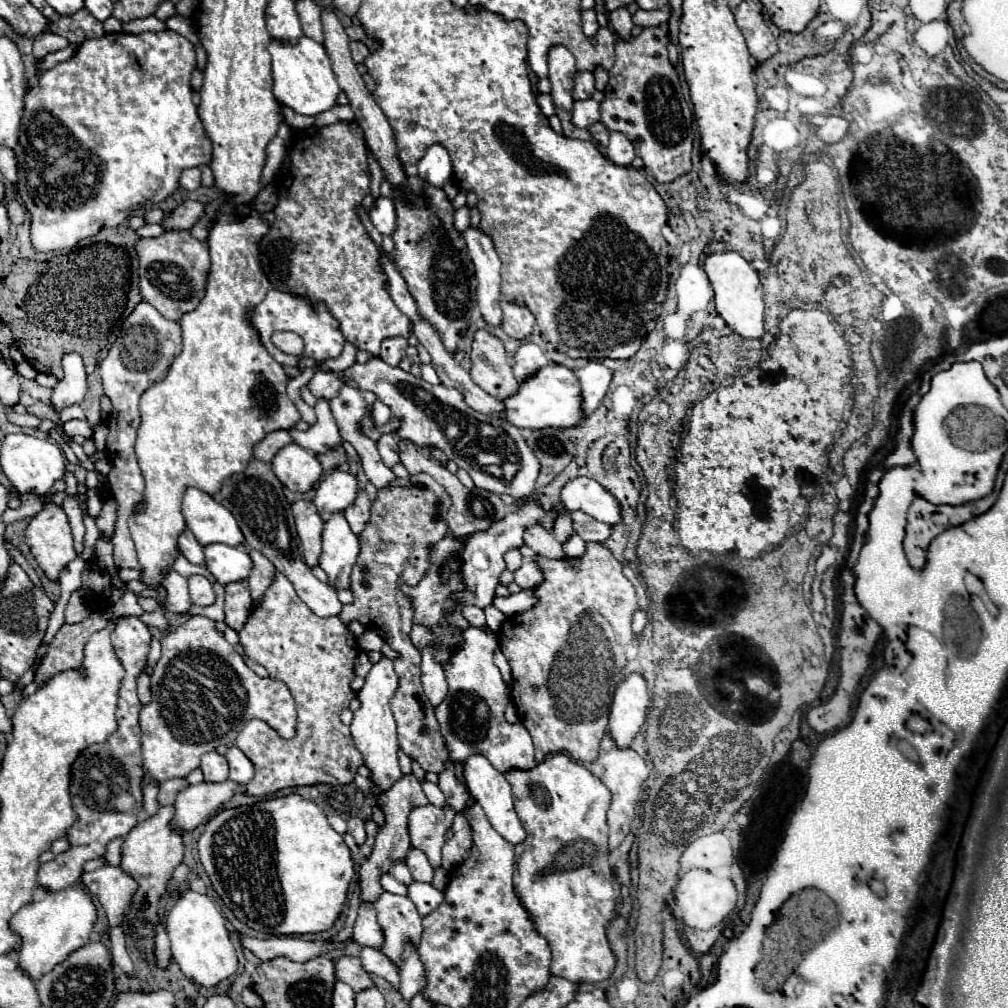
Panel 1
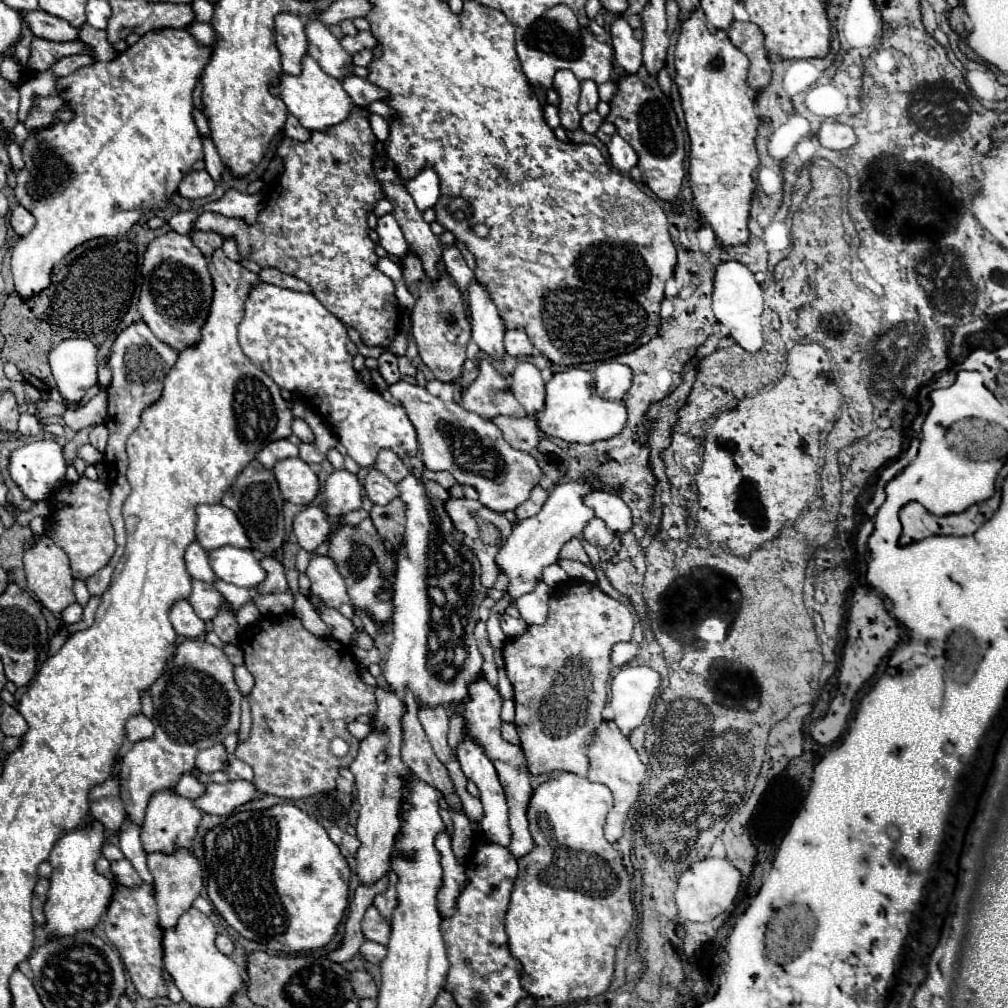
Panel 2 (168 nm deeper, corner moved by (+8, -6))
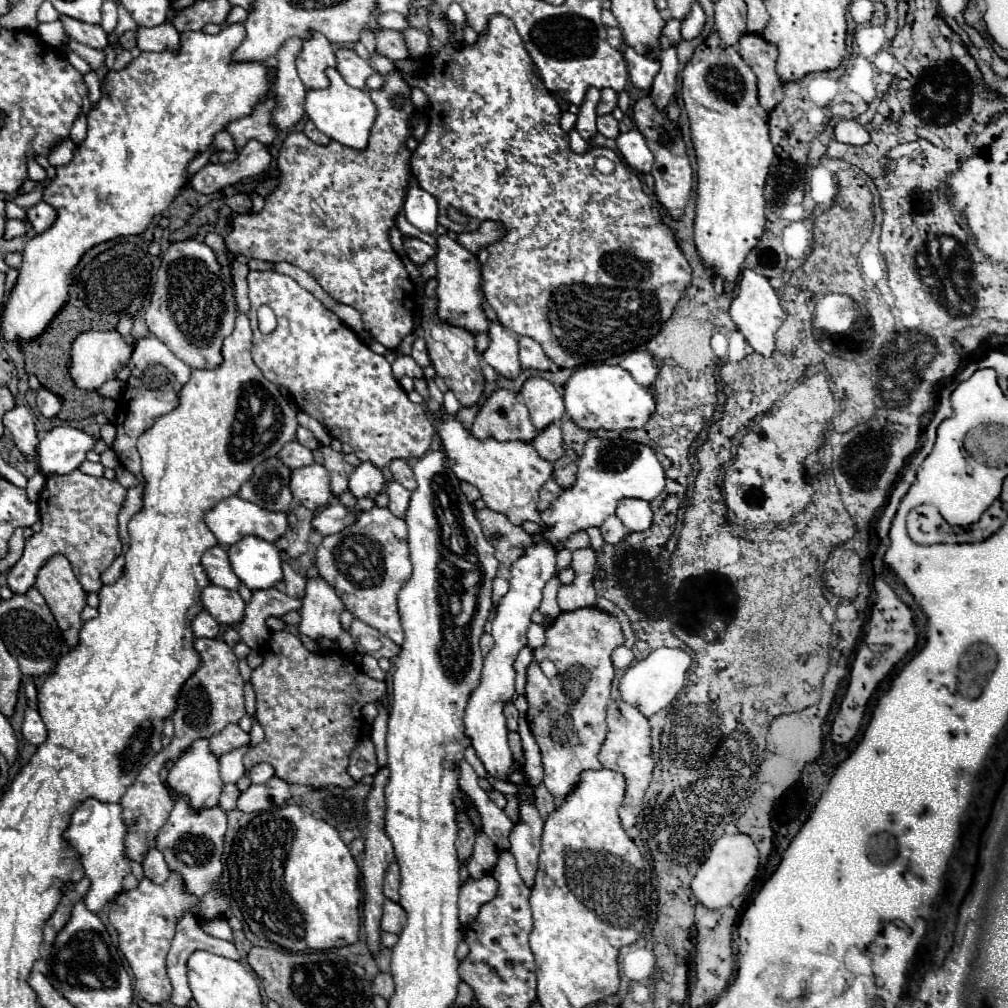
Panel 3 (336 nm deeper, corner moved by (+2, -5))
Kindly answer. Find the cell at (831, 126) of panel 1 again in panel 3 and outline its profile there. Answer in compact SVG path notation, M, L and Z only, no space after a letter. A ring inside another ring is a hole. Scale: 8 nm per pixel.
M841 120L833 128L833 134L835 134L837 142L851 144L851 146L863 146L869 142L869 132L855 120Z

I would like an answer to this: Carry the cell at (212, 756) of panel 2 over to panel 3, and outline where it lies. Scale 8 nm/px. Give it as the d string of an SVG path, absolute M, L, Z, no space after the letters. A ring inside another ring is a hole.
M237 724L235 726L227 726L227 730L221 730L215 738L209 740L209 750L213 756L221 758L223 754L241 748L245 742L249 742L249 734L243 732Z

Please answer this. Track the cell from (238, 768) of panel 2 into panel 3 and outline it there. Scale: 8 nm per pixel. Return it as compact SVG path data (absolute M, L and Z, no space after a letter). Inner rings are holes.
M255 764L253 768L247 770L247 776L251 778L253 784L263 784L273 776L273 768L269 764Z

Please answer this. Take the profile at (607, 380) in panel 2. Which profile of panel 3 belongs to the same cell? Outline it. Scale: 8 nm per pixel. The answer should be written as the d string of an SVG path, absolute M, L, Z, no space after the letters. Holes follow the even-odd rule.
M644 349L630 352L629 356L626 356L619 366L625 368L633 376L633 380L639 386L645 386L645 388L651 386L653 380L655 380L655 376L657 376L657 368L653 366L651 356Z

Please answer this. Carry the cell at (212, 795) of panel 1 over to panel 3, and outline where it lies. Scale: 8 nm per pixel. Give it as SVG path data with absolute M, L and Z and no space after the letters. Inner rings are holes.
M269 778L265 784L251 784L241 796L237 798L237 810L253 812L265 810L269 806L281 806L289 800L289 784L281 778Z

